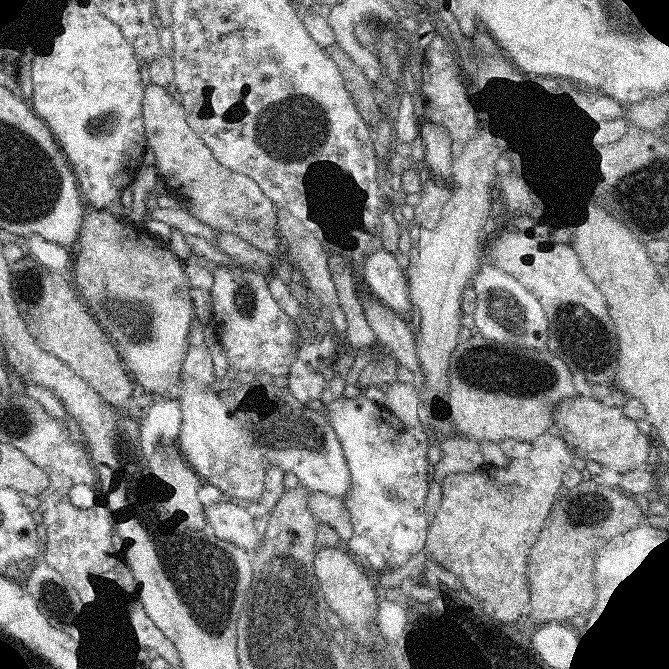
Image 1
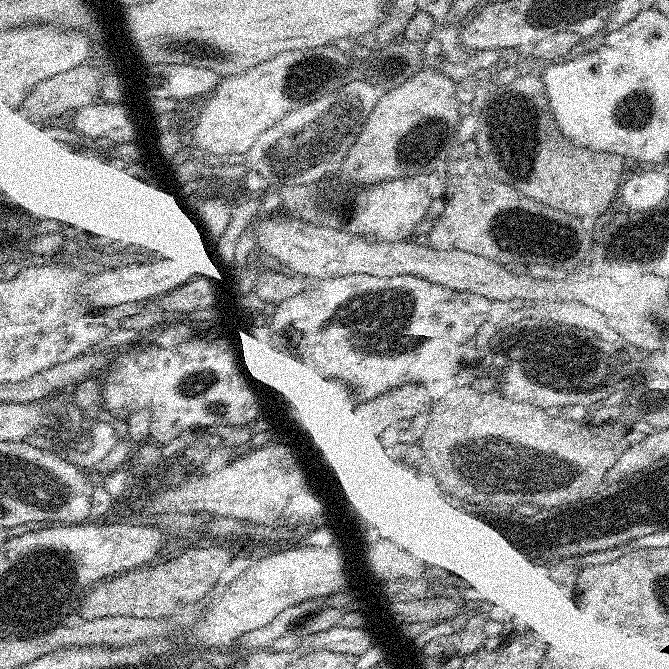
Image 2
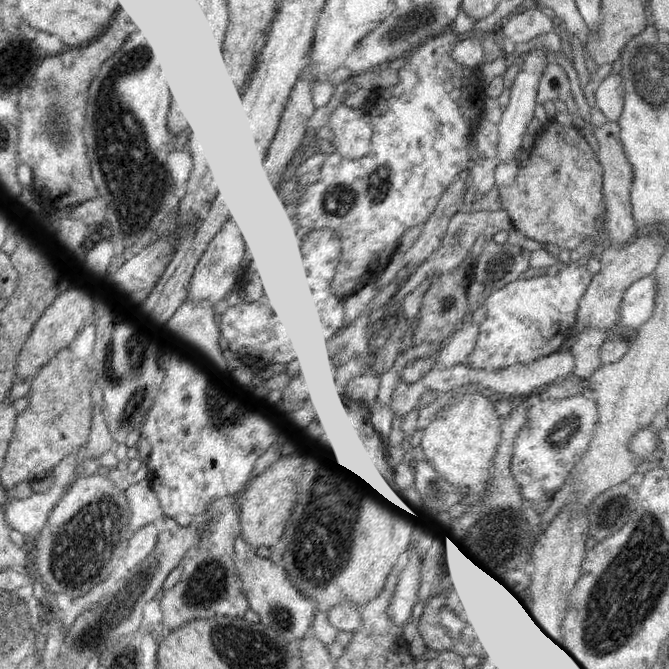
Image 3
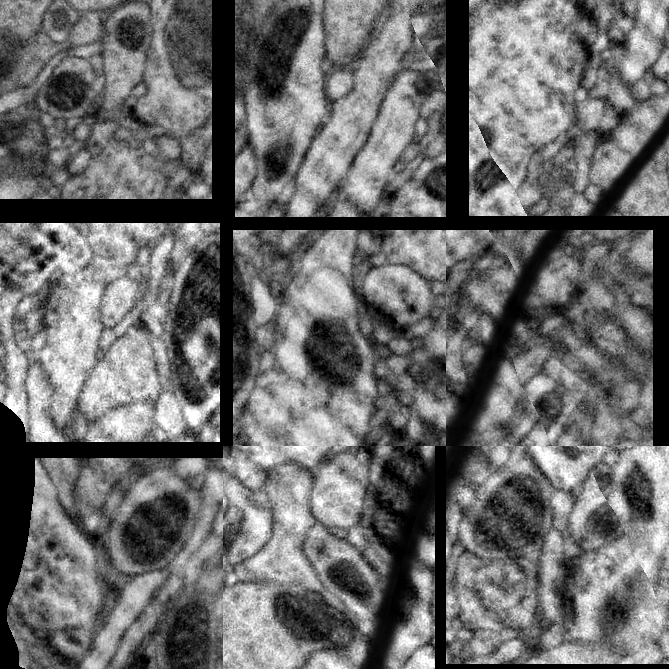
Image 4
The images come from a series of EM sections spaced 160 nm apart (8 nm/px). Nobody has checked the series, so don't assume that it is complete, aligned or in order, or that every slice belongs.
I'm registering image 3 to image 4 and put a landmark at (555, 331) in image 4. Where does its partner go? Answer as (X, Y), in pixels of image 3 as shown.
(550, 365)

